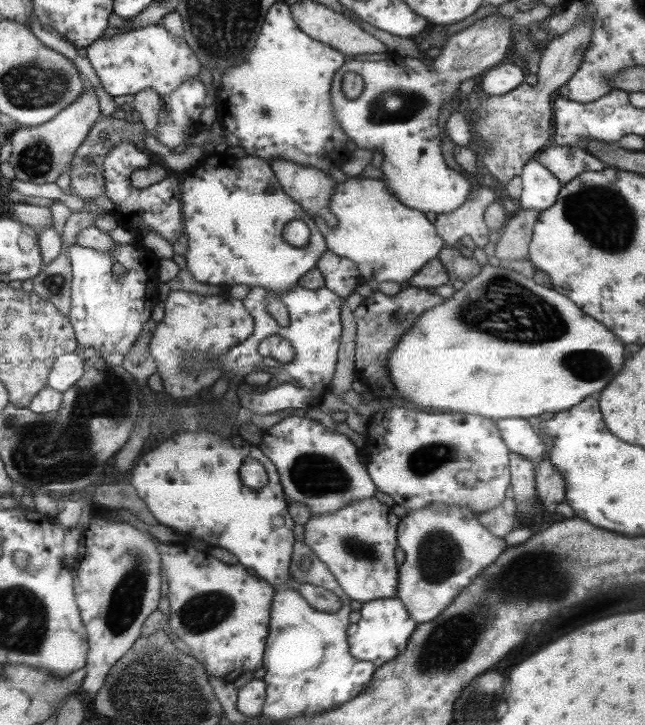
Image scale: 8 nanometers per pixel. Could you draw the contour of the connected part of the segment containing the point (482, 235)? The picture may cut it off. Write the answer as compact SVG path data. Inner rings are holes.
M480 188L474 197L466 200L457 211L437 216L436 228L445 241L452 247L463 236L470 236L478 248L484 248L489 240L490 231L485 221L486 208L497 201L490 188Z

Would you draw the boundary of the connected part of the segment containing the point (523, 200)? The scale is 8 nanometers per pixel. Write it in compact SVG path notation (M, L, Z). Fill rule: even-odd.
M538 158L530 160L520 176L523 192L517 204L525 210L542 212L557 203L561 189L564 187L550 169L544 168Z

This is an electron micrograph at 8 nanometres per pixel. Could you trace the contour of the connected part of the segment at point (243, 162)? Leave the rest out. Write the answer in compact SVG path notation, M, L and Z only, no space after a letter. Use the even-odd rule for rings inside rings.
M206 155L182 176L182 215L184 234L188 238L186 267L190 274L204 284L217 284L222 288L247 284L251 287L266 288L270 295L266 297L266 310L274 316L278 325L288 326L289 312L280 301L280 294L292 290L309 271L317 267L324 253L327 252L326 239L319 232L314 218L310 217L291 200L281 188L281 183L273 171L272 164L256 156L231 157ZM292 220L302 220L311 231L310 243L298 248L288 244L283 238L284 226Z

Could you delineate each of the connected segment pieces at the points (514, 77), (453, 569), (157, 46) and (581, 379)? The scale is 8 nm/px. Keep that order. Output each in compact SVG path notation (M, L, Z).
M513 60L484 73L484 76L478 80L478 88L483 90L487 96L505 95L516 90L528 79L529 76L523 66Z
M466 506L407 510L398 526L398 544L405 552L398 598L418 623L436 619L506 548L504 539L482 526L478 513Z
M159 24L138 27L108 39L99 38L86 47L86 58L89 58L104 90L113 97L138 94L146 88L152 88L164 97L201 70L200 60L189 44Z
M506 265L499 267L483 266L482 270L471 279L465 279L458 284L457 290L448 297L442 304L426 310L422 313L415 324L410 328L405 336L396 343L394 351L388 355L388 372L390 372L390 382L398 390L400 398L405 401L418 404L422 408L436 408L442 413L478 414L497 422L502 418L530 418L530 416L540 416L544 412L562 412L580 404L584 396L590 396L592 392L600 392L608 386L608 382L622 370L624 364L624 346L622 342L616 340L612 330L596 322L594 318L586 316L570 298L554 292L552 288L540 286L522 273L509 269Z

